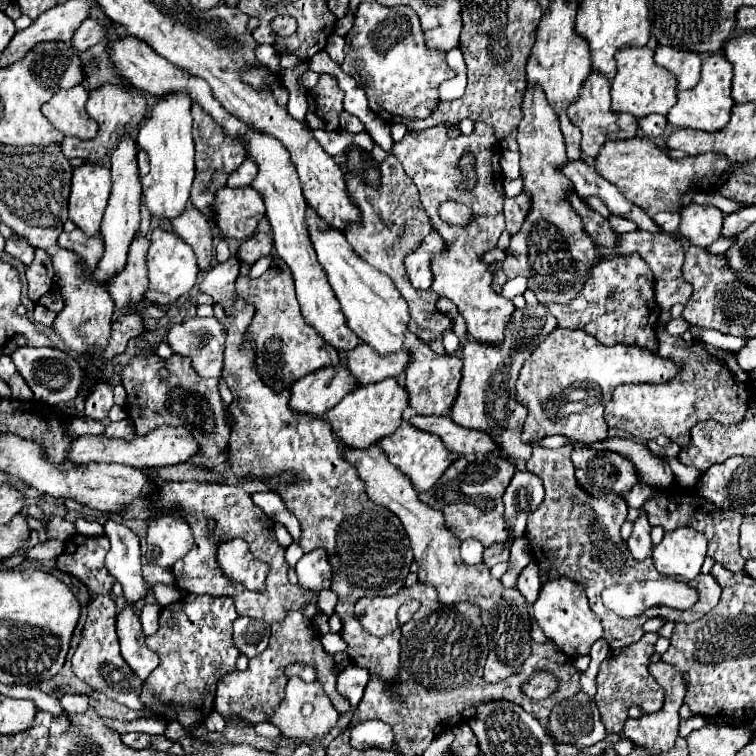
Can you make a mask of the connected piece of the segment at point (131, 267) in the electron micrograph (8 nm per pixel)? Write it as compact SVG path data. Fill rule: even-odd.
M136 234L128 250L124 270L110 278L108 292L112 294L116 308L128 308L130 304L138 304L144 298L144 292L148 288L148 268L146 268L148 248L150 240L146 236Z

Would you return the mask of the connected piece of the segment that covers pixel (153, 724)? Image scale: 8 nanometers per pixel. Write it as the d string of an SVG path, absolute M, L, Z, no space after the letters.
M103 717L103 720L109 728L118 731L120 734L138 732L149 735L162 735L167 727L166 722L151 717L142 717L129 722L108 717Z

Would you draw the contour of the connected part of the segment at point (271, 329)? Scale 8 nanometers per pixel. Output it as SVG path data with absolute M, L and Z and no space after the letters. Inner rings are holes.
M250 266L242 268L236 288L244 300L248 300L256 306L256 314L254 314L254 320L252 320L252 326L248 332L248 340L256 342L256 350L258 350L256 366L258 366L264 382L268 382L270 386L276 386L276 390L280 390L280 388L292 386L298 378L302 378L322 366L336 366L340 360L338 350L332 348L328 342L324 342L320 338L320 334L316 334L316 330L304 320L304 316L300 312L300 304L294 294L294 282L292 282L290 270L288 268L270 268L260 278L250 278L248 268Z

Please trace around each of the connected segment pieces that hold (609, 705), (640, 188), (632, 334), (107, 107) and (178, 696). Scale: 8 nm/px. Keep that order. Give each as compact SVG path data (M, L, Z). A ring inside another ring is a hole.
M644 634L636 644L626 646L624 650L610 650L606 660L600 664L600 672L596 676L596 686L598 686L596 704L600 708L602 722L608 734L622 732L630 706L640 706L642 712L656 712L662 708L664 690L660 684L654 682L654 678L648 672L648 662L654 652L656 640L658 640L658 634Z
M630 138L606 142L596 160L596 172L614 184L630 202L642 206L644 212L654 216L656 212L678 212L692 202L696 192L706 192L714 188L716 178L728 170L728 162L724 158L716 158L716 154L688 156L674 160L662 148L658 148L650 138Z
M572 190L568 194L568 202L580 214L584 232L596 242L600 248L600 262L592 266L590 278L586 280L580 294L570 300L568 304L550 304L548 310L558 320L560 328L584 330L594 336L604 346L626 344L626 346L640 346L650 352L658 350L656 326L660 318L660 306L654 300L654 276L644 259L636 253L627 256L616 256L616 240L618 234L610 228L610 222L596 222L598 212L594 212L586 202Z
M102 84L96 90L90 90L90 98L86 102L86 112L98 122L100 130L98 136L92 140L80 140L80 138L64 138L60 144L62 154L66 158L84 158L86 162L98 162L102 160L110 148L114 148L120 140L120 134L124 136L128 130L142 124L146 114L146 94L134 86L116 86L116 84Z
M188 594L184 598L184 602L180 600L180 602L174 602L170 606L162 608L160 630L156 632L156 636L146 638L148 648L160 656L158 668L144 682L144 702L148 702L150 714L164 714L172 720L178 720L180 714L186 712L188 706L192 706L192 708L202 710L204 720L210 716L210 712L214 710L212 702L214 702L214 694L216 694L216 682L224 674L228 674L236 668L236 658L240 656L240 652L232 640L232 622L236 618L238 618L238 614L234 608L234 600L228 596Z

